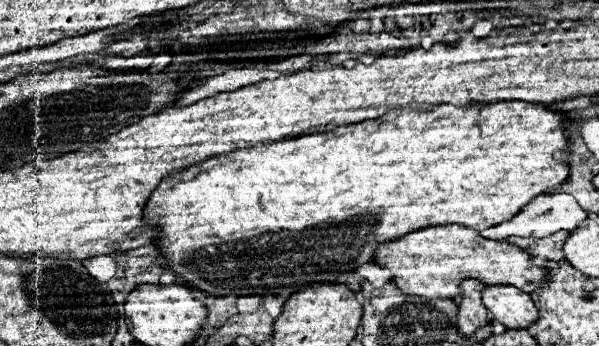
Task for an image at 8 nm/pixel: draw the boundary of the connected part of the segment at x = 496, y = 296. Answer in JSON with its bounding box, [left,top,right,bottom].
[483,286,539,328]

